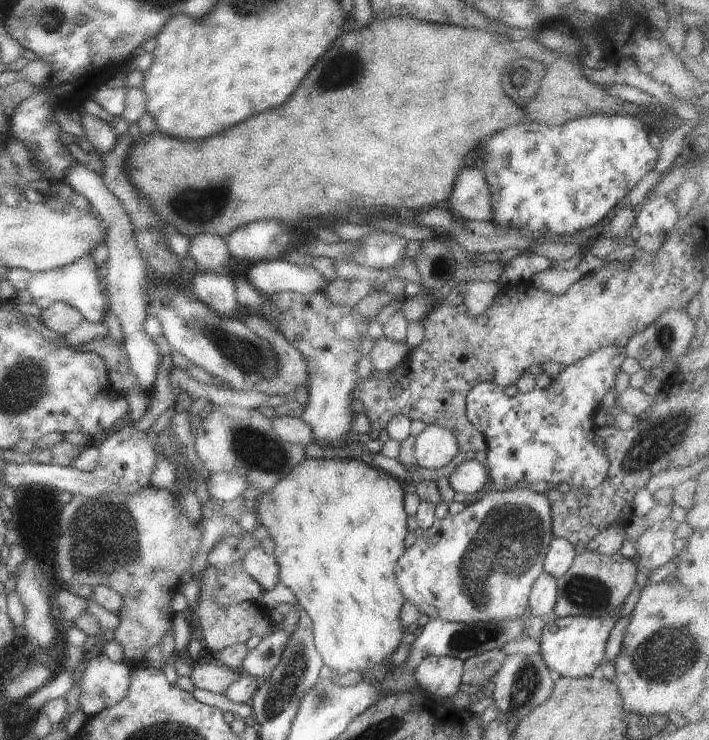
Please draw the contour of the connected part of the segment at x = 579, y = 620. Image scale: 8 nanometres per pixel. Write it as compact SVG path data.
M618 610L606 616L566 616L556 617L541 625L542 633L538 638L539 652L546 666L559 676L570 678L592 677L592 673L603 663L606 641L614 624L618 622Z

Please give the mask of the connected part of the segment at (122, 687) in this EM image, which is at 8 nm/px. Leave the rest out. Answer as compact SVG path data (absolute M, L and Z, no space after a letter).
M101 653L94 656L87 662L84 671L80 675L80 682L77 683L79 696L77 705L83 710L86 717L94 716L102 710L118 704L126 694L130 686L130 676L132 670L124 662L113 662L107 655Z

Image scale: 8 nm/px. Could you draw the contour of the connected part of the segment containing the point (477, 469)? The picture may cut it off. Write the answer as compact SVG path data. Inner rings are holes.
M476 459L457 464L449 477L451 488L455 492L464 492L464 494L474 494L482 490L486 482L488 482L488 472Z

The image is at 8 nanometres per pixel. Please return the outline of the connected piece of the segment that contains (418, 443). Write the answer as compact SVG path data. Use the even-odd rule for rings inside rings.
M427 425L415 436L416 464L423 468L438 470L446 466L460 452L456 436L439 426Z

